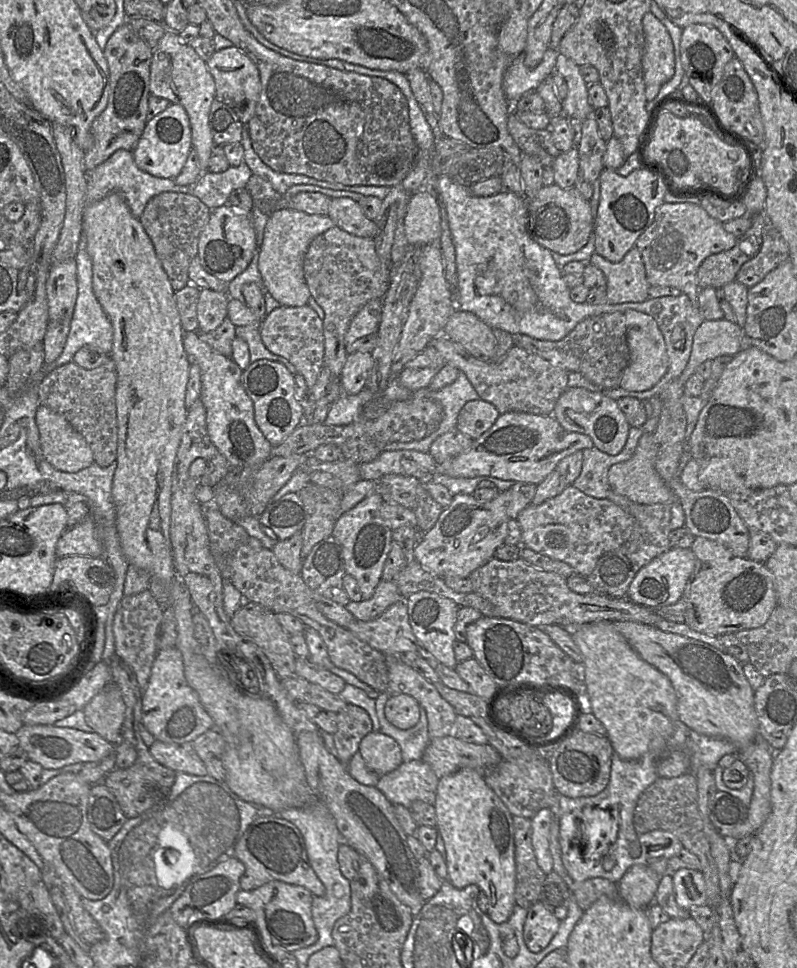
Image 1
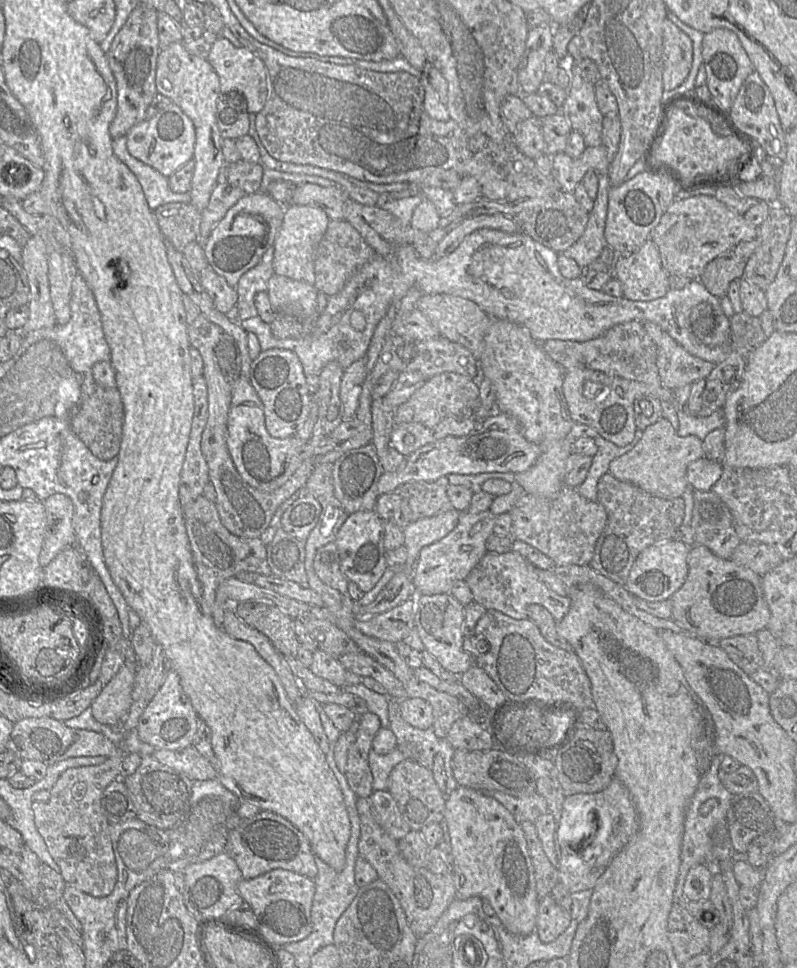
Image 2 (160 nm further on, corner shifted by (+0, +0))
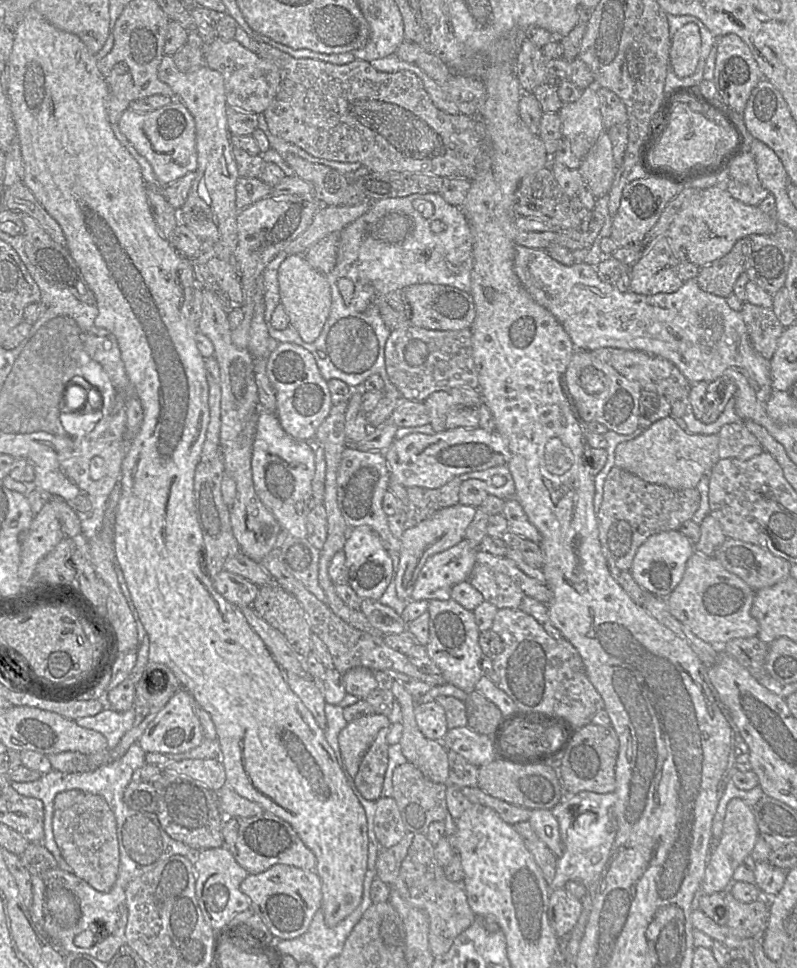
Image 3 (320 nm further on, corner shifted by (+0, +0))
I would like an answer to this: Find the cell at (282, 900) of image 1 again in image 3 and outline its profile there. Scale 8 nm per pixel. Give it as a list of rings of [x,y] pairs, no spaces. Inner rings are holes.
[[[276,864],[268,870],[249,874],[240,890],[250,899],[251,908],[262,918],[275,940],[290,940],[303,935],[314,914],[322,906],[321,879],[315,870]]]

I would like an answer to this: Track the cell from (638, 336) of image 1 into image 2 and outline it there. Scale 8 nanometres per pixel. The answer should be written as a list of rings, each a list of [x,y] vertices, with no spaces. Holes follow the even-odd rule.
[[[657,324],[642,325],[656,345],[659,377],[664,387],[676,390],[708,377],[715,366],[713,363],[688,353]]]

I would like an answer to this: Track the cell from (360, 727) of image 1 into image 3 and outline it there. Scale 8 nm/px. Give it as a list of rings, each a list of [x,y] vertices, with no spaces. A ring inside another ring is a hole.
[[[382,728],[364,754],[359,771],[354,777],[357,789],[367,800],[377,801],[381,798],[385,772],[388,766],[388,749],[386,737],[389,728]]]

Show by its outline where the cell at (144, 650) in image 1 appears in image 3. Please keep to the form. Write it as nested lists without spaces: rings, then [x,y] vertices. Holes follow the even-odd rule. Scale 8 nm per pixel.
[[[82,792],[71,807],[54,811],[52,828],[55,842],[72,873],[95,890],[109,892],[118,878],[120,852],[115,815],[105,799]]]

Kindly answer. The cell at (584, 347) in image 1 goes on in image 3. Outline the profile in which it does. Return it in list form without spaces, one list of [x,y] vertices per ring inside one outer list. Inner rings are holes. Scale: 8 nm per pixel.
[[[599,348],[591,353],[601,361],[612,366],[628,380],[637,382],[643,390],[662,395],[671,403],[689,398],[691,383],[681,374],[678,368],[669,360],[639,350],[620,348]]]

